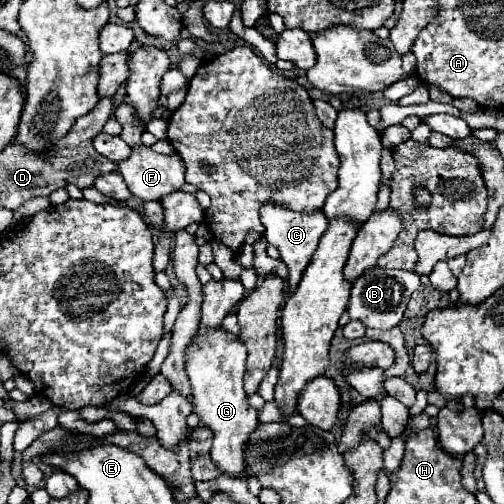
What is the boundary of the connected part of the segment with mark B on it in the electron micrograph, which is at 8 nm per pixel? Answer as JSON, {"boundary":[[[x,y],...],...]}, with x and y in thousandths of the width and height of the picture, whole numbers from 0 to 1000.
{"boundary":[[[742,528],[714,544],[698,560],[698,583],[690,599],[690,623],[698,635],[714,635],[726,651],[750,651],[750,655],[774,655],[794,643],[798,623],[810,607],[813,583],[833,567],[833,548],[825,540],[802,540],[802,536],[766,536],[754,528]]]}

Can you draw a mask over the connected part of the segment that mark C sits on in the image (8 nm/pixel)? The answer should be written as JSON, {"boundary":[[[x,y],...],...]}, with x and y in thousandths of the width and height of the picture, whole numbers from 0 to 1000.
{"boundary":[[[524,409],[520,444],[528,448],[524,472],[532,476],[532,484],[552,492],[560,520],[571,528],[571,571],[575,571],[575,579],[583,579],[595,552],[599,552],[599,544],[603,544],[603,536],[607,536],[607,528],[619,516],[619,504],[631,488],[635,468],[651,452],[647,429],[639,429],[635,417],[623,421],[623,425],[591,425],[591,421],[556,413],[556,409]]]}

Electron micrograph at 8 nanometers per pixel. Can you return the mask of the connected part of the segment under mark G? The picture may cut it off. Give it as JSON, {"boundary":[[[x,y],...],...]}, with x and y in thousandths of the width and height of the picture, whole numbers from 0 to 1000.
{"boundary":[[[440,651],[389,663],[369,694],[369,742],[381,770],[381,817],[397,829],[397,841],[417,849],[425,861],[417,913],[440,940],[460,948],[476,948],[484,940],[492,869],[516,841],[512,817],[496,810],[480,770],[484,734],[488,690],[480,690],[464,663],[452,663]]]}

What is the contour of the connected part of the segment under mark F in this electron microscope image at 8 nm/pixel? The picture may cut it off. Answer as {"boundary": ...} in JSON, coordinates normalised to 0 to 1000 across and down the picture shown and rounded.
{"boundary":[[[286,286],[266,294],[250,317],[234,321],[234,341],[254,377],[286,401],[317,397],[365,365],[361,313],[310,306]]]}

